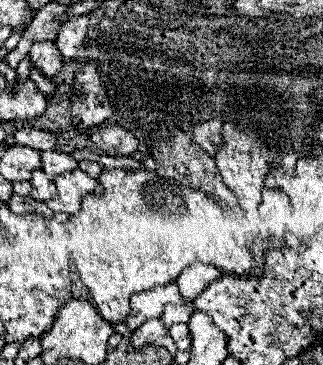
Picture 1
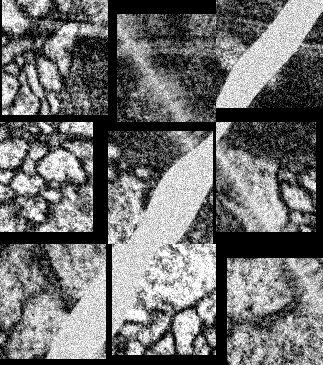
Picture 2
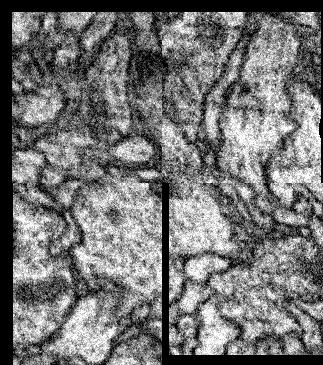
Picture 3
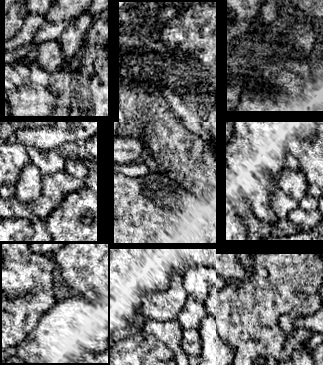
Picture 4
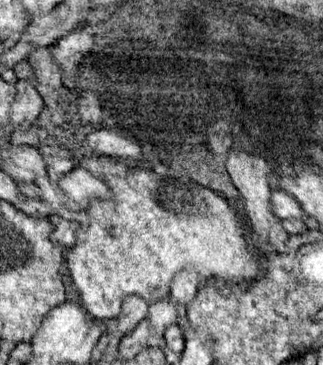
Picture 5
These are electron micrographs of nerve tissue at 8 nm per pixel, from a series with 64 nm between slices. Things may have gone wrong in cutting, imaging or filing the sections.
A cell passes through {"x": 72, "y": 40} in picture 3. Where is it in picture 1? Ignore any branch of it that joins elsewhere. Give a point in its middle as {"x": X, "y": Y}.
{"x": 44, "y": 55}

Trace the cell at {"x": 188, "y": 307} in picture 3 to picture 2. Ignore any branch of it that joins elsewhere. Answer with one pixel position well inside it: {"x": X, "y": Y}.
{"x": 186, "y": 326}

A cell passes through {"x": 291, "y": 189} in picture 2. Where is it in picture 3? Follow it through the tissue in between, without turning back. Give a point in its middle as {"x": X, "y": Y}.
{"x": 279, "y": 186}

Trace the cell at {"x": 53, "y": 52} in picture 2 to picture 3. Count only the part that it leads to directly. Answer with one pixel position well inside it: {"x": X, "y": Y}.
{"x": 101, "y": 28}

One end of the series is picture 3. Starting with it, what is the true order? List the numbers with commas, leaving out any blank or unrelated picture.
3, 4, 1, 5, 2

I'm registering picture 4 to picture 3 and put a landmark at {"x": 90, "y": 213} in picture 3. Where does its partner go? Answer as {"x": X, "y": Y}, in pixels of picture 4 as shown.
{"x": 62, "y": 218}

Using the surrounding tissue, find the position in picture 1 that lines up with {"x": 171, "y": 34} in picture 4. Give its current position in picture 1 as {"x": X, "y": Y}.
{"x": 160, "y": 28}

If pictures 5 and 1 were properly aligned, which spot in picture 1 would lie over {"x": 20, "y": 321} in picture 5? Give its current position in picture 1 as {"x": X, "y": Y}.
{"x": 28, "y": 315}

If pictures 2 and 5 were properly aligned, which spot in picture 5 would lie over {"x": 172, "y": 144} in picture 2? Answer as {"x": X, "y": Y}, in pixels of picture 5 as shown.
{"x": 190, "y": 144}

